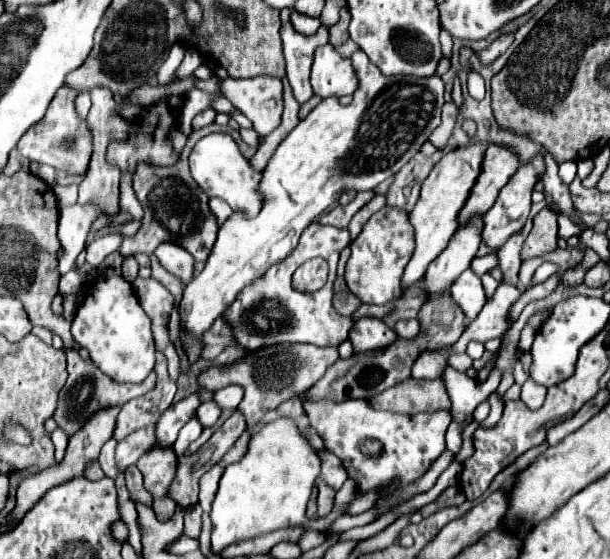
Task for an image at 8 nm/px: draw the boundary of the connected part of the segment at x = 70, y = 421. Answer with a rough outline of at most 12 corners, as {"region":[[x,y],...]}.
{"region":[[64,347],[68,381],[54,421],[72,437],[100,409],[155,387],[114,383],[92,361]]}

